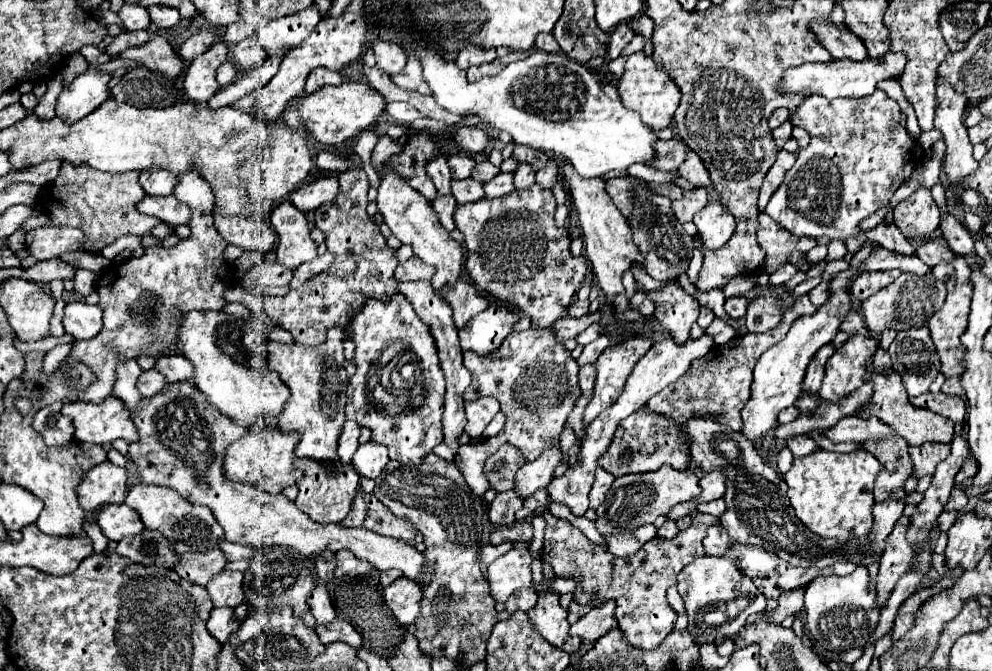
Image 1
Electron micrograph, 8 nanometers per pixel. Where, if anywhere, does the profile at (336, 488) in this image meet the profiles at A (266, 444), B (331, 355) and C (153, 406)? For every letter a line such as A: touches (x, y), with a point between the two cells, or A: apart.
A: touches (298, 469)
B: touches (316, 458)
C: touches (310, 517)

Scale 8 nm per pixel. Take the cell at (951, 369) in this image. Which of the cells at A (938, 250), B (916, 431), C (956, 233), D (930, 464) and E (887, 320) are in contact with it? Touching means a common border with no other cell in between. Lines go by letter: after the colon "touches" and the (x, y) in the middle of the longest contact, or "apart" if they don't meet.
A: touches (944, 261)
B: apart
C: touches (964, 257)
D: apart
E: touches (944, 298)

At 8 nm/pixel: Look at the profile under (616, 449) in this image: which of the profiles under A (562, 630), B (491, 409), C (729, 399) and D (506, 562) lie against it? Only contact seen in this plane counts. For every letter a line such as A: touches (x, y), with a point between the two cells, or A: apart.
A: apart
B: apart
C: touches (666, 415)
D: apart

